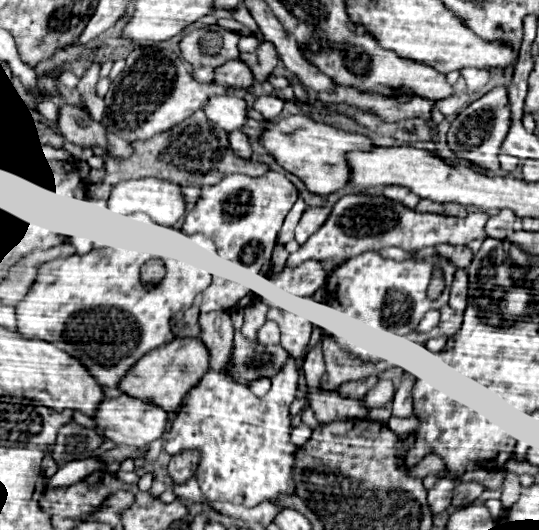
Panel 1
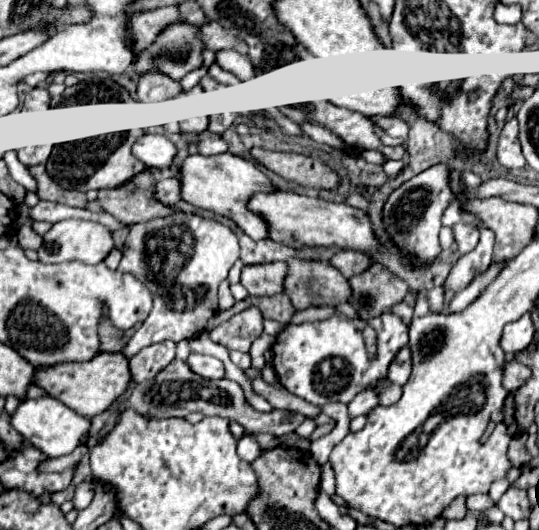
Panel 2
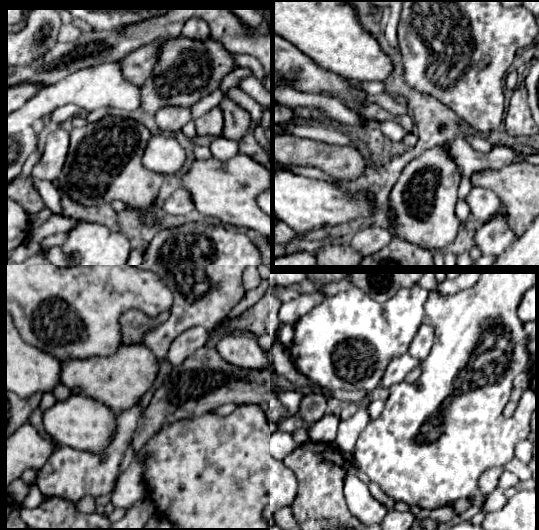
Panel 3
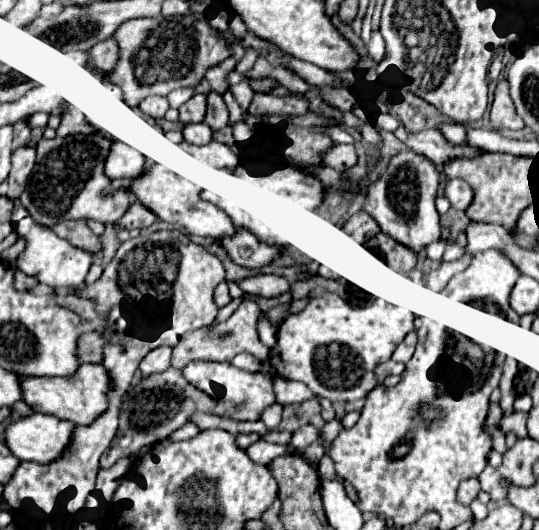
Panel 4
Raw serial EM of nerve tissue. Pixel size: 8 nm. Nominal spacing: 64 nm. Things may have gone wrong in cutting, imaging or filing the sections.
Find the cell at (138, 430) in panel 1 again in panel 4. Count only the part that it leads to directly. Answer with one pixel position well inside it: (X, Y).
(40, 439)

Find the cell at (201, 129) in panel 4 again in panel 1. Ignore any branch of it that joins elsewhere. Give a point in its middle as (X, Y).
(271, 108)

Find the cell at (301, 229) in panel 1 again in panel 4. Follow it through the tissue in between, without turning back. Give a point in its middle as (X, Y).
(260, 285)

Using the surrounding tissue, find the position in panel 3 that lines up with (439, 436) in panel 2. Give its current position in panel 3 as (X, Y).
(464, 409)

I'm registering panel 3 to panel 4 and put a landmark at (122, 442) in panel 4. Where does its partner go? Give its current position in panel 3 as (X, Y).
(153, 423)

